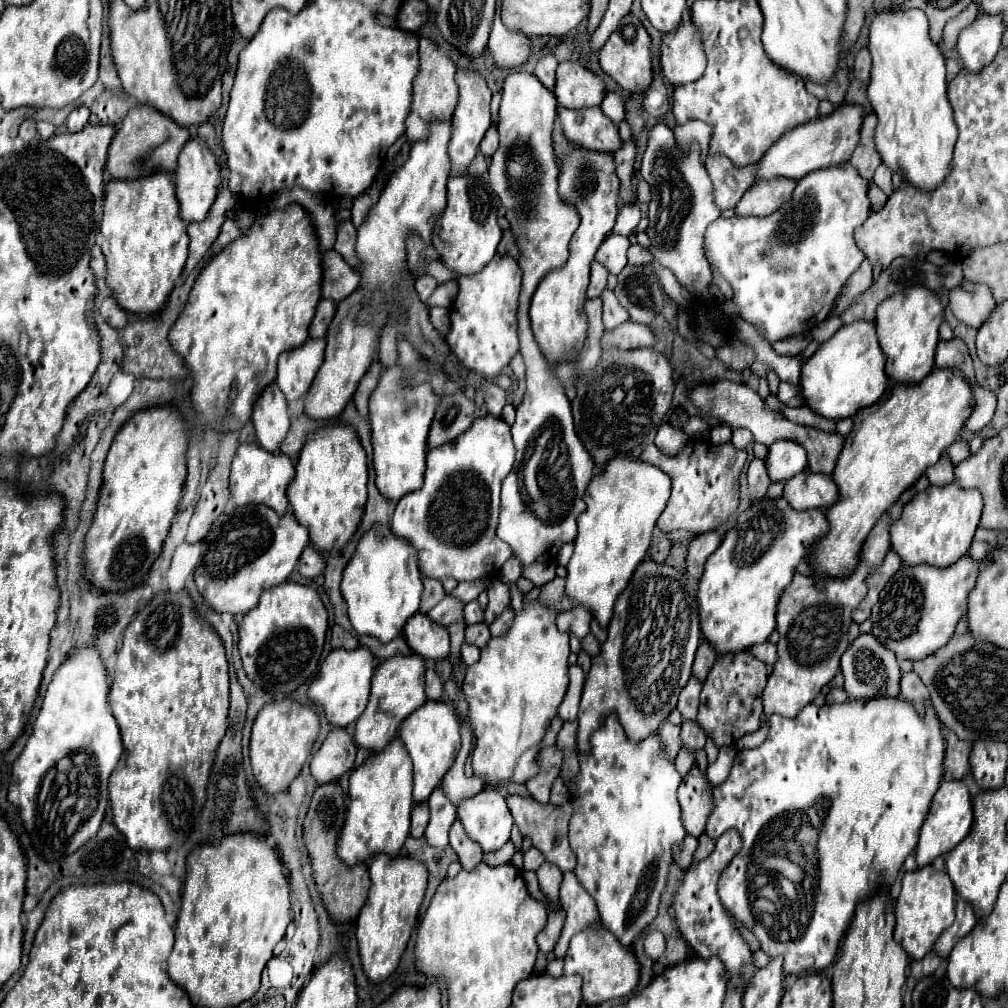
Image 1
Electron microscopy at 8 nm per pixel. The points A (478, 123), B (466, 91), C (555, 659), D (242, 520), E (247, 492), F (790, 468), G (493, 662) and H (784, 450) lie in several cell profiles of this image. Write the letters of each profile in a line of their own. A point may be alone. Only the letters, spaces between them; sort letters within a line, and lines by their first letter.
A B
C G
D
E
F H

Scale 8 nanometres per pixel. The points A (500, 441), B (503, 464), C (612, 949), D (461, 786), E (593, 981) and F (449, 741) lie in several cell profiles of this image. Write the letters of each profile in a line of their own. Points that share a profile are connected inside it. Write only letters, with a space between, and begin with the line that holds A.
A B
C E
D
F

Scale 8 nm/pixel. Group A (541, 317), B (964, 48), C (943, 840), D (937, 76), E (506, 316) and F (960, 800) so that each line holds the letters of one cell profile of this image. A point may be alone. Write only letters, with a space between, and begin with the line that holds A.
A
B
C F
D
E

